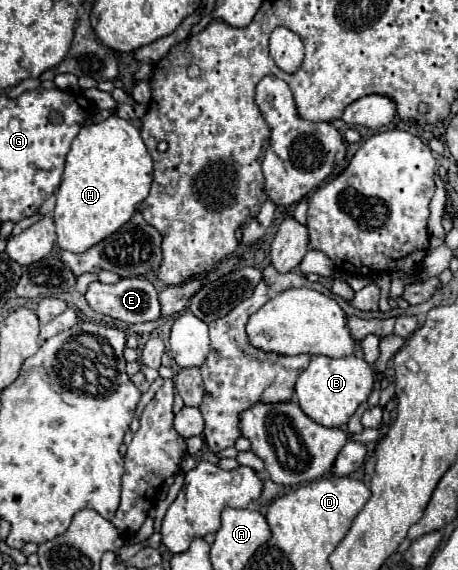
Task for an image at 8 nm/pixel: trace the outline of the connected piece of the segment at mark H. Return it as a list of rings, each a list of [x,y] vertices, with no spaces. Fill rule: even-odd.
[[[111,115],[101,123],[85,125],[71,145],[71,151],[65,161],[63,181],[57,191],[57,207],[53,211],[53,221],[57,227],[57,245],[63,251],[85,253],[87,249],[91,249],[93,245],[115,233],[121,225],[125,225],[133,217],[139,203],[149,195],[151,183],[153,183],[153,159],[147,153],[137,127],[133,127],[129,121],[117,115]]]

